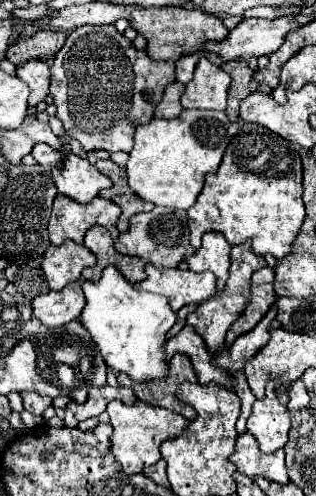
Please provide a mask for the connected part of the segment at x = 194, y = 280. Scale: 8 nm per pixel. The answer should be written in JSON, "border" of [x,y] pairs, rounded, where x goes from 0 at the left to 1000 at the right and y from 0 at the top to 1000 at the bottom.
{"border":[[[481,530],[462,534],[462,563],[430,571],[437,583],[519,595],[538,607],[538,619],[563,627],[601,611],[639,611],[684,595],[677,550],[614,550],[614,546],[513,546]]]}

